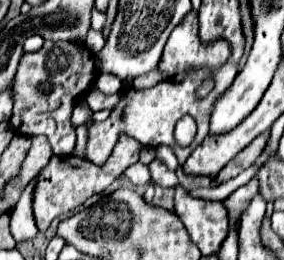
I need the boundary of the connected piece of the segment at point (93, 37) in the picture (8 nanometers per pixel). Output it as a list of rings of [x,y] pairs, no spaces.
[[[90,29],[89,33],[87,34],[86,41],[85,41],[86,46],[92,53],[99,53],[100,50],[104,47],[105,45],[105,39],[102,35],[101,32],[95,31],[94,29]]]

